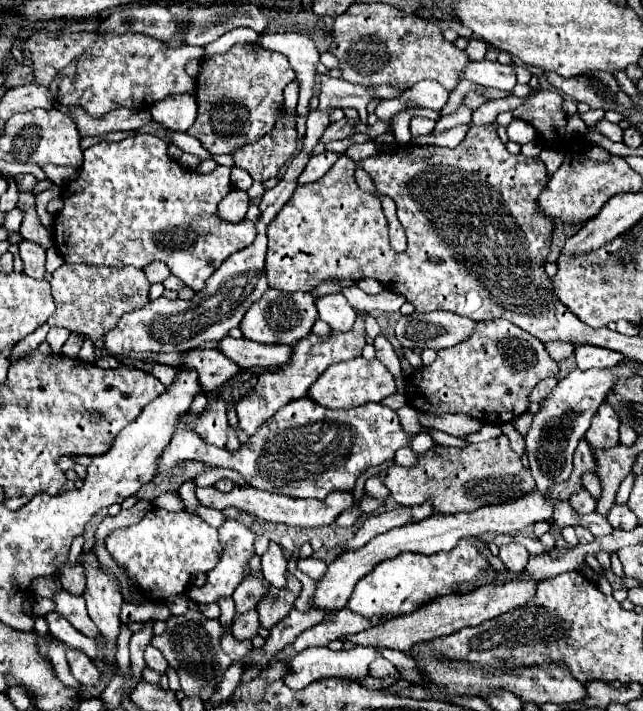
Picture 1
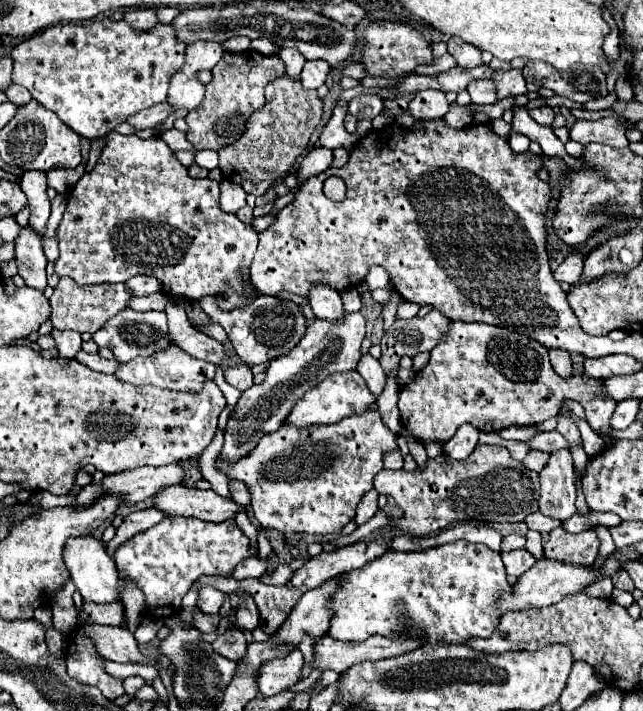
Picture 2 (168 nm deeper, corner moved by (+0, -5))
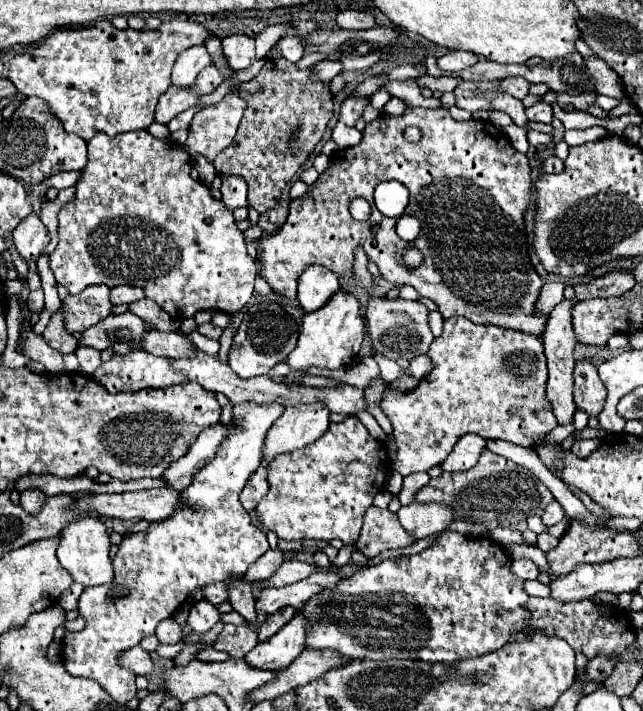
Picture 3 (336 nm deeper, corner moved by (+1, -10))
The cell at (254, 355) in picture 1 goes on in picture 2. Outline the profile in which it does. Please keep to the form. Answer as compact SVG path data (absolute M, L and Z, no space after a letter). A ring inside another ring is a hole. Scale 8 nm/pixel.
M169 298L165 312L169 316L169 338L173 338L173 344L189 352L193 358L201 358L207 362L213 362L217 366L229 364L229 354L221 342L217 342L211 336L205 336L203 332L195 330L193 324L189 324L183 302L177 298Z

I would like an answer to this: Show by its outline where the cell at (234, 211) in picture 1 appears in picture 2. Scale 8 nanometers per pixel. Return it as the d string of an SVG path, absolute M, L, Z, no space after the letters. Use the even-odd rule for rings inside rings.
M231 180L221 182L221 210L223 212L235 214L239 208L247 206L245 198L247 198L247 192L241 186L237 186L237 182L231 182Z

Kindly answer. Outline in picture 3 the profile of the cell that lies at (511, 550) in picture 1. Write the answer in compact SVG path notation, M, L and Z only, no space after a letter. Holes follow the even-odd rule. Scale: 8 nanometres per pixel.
M516 559L512 563L512 573L518 575L520 579L538 579L540 567L530 559Z

